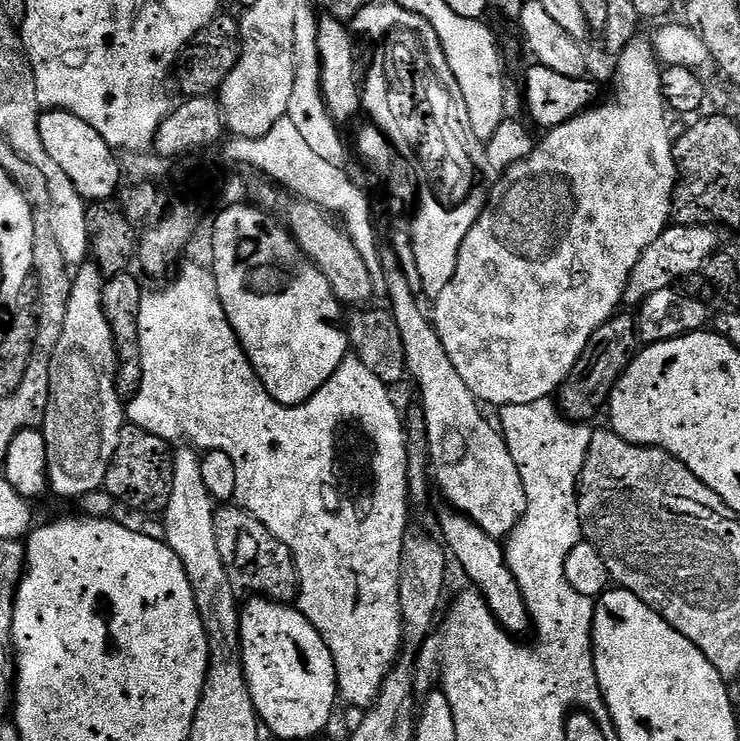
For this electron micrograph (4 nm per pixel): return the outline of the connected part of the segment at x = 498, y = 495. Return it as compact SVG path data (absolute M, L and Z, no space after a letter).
M381 251L382 266L384 267L383 291L388 292L390 311L398 326L398 334L402 338L402 350L406 352L407 375L412 376L416 388L420 391L419 407L424 410L426 430L428 431L428 454L430 468L434 473L434 484L451 507L464 516L469 516L486 534L498 541L503 541L515 530L516 524L524 516L526 510L526 490L522 486L520 466L510 458L510 450L506 446L503 435L497 425L492 424L483 416L481 405L474 394L470 394L470 386L462 382L458 370L454 370L454 362L446 354L446 346L442 346L442 338L438 338L435 326L432 325L429 313L420 309L416 301L417 289L406 282L406 274L400 268L400 260L395 251Z

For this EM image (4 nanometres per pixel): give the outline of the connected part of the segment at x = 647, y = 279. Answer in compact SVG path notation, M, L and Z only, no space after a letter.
M676 224L665 228L664 233L638 258L638 266L630 272L630 278L626 282L623 303L629 304L629 309L639 309L641 304L650 298L650 294L658 294L658 290L666 290L673 287L681 278L695 272L703 272L708 260L721 251L720 236L715 227L701 226L699 224Z

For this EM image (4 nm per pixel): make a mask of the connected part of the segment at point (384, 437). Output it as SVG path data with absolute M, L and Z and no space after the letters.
M186 264L167 281L169 284L165 288L160 288L157 292L145 291L140 303L138 338L140 339L142 378L135 398L127 401L127 419L131 423L137 424L142 430L150 430L150 434L158 434L158 438L163 440L184 441L191 447L204 452L230 454L230 462L234 462L234 470L238 474L235 503L250 514L254 514L254 518L258 518L258 522L262 522L262 526L266 526L266 530L270 530L270 534L274 534L274 538L278 538L288 547L294 558L298 577L298 607L300 612L312 623L314 630L318 630L318 634L322 634L322 638L334 658L336 690L339 699L343 703L345 700L346 703L353 704L354 707L360 708L359 710L367 710L376 703L376 695L380 693L384 680L401 655L404 643L404 623L398 600L398 582L400 581L400 555L406 531L404 504L406 505L408 491L408 452L404 448L402 412L396 409L396 404L392 401L391 394L388 393L391 392L389 385L383 384L368 367L362 366L362 362L354 354L345 356L344 361L338 366L338 370L334 370L334 374L326 382L326 386L322 386L322 390L315 392L306 403L291 408L270 398L266 386L262 386L258 374L252 369L252 363L248 361L248 356L242 350L242 346L226 318L226 310L222 310L216 280L211 271L205 265L203 268L200 264Z

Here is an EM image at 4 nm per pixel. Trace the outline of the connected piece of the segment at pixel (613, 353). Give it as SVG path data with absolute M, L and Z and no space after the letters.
M617 314L608 320L586 342L582 358L574 362L574 370L564 380L558 393L560 415L573 422L592 422L596 415L601 415L607 405L616 384L627 370L633 356L638 351L638 320L635 315Z

